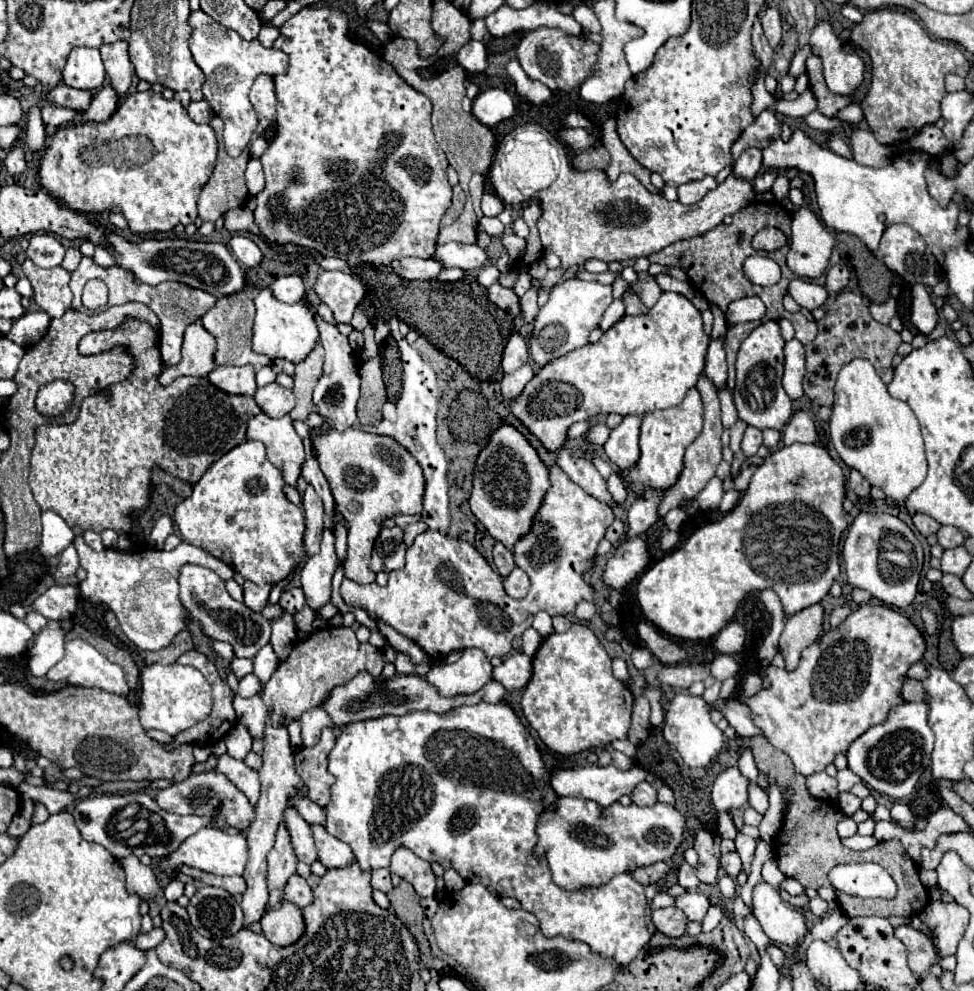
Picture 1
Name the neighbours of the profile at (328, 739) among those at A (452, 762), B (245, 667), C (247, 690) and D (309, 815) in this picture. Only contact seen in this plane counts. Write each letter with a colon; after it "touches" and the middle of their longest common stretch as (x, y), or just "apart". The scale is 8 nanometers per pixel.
A: touches (330, 772)
B: apart
C: apart
D: touches (314, 802)

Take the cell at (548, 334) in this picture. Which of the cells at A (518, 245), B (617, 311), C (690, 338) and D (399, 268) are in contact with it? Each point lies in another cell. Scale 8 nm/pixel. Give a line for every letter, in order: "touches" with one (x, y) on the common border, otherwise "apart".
A: apart
B: touches (604, 312)
C: touches (564, 354)
D: apart

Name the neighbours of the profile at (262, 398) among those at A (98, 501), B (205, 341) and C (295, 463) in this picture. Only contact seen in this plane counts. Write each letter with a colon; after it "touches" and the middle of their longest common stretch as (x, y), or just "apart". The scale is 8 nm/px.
A: touches (257, 405)
B: apart
C: touches (274, 417)

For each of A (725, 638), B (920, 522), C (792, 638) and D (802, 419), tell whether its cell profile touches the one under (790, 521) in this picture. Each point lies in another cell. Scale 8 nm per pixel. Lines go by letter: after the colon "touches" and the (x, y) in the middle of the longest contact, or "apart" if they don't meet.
A: touches (720, 630)
B: apart
C: touches (802, 609)
D: touches (800, 442)

